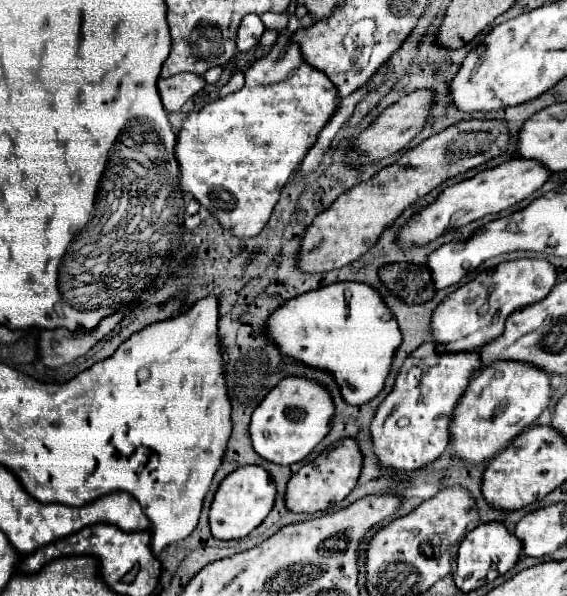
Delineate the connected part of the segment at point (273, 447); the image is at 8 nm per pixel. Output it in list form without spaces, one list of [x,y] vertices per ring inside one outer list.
[[[287,377],[253,411],[249,425],[251,445],[269,463],[293,465],[307,457],[329,433],[333,411],[333,401],[325,387],[309,379]]]

